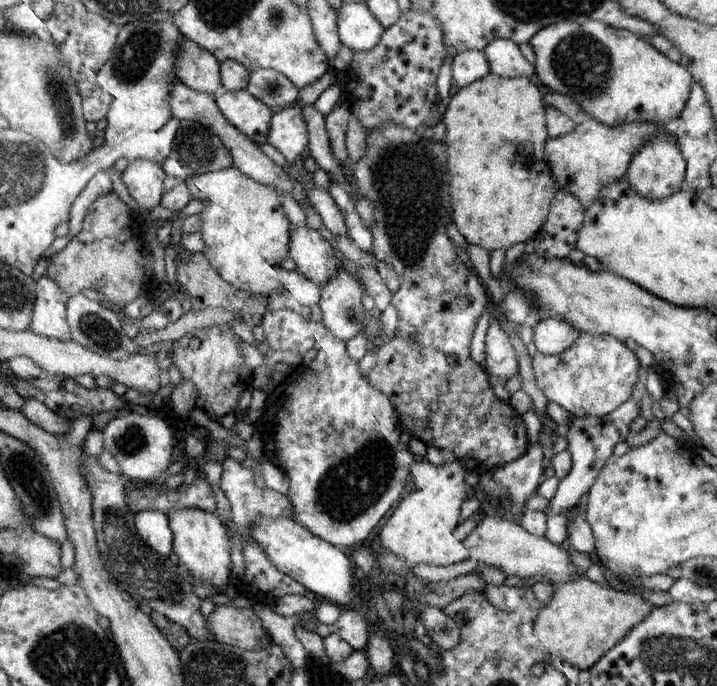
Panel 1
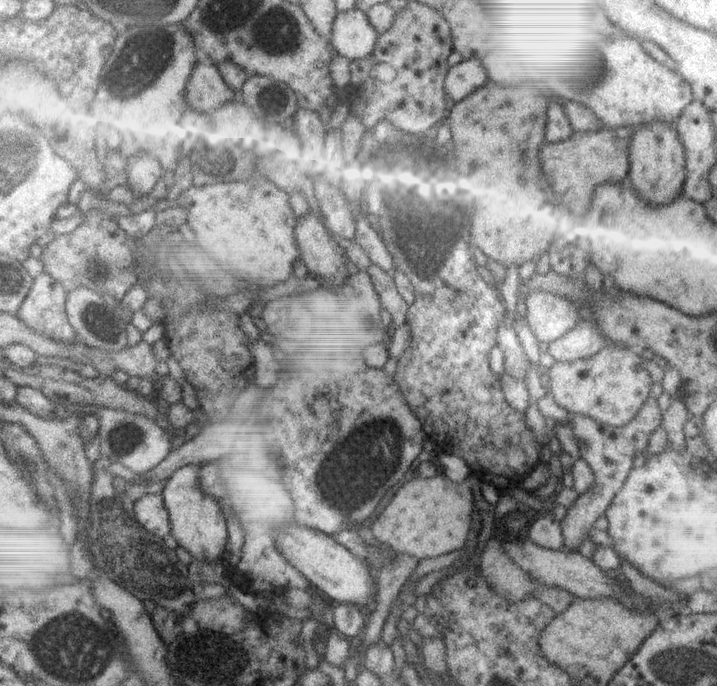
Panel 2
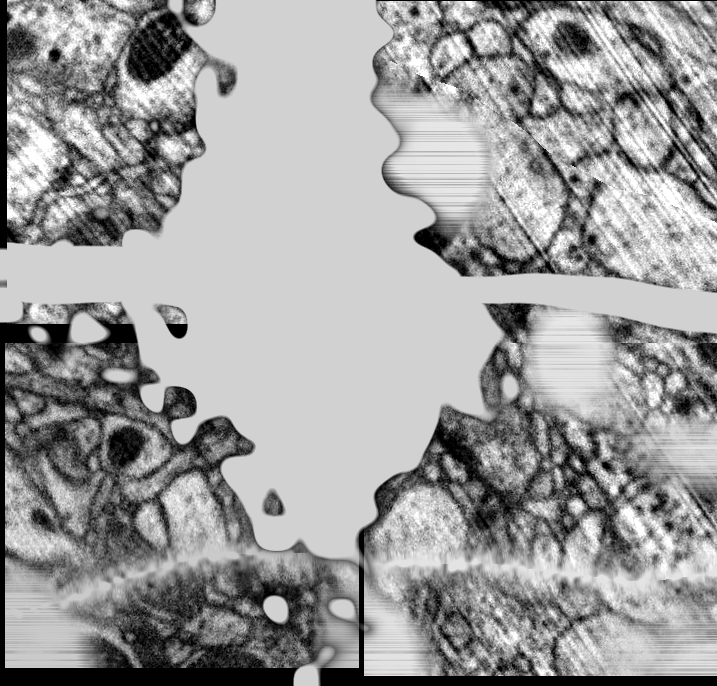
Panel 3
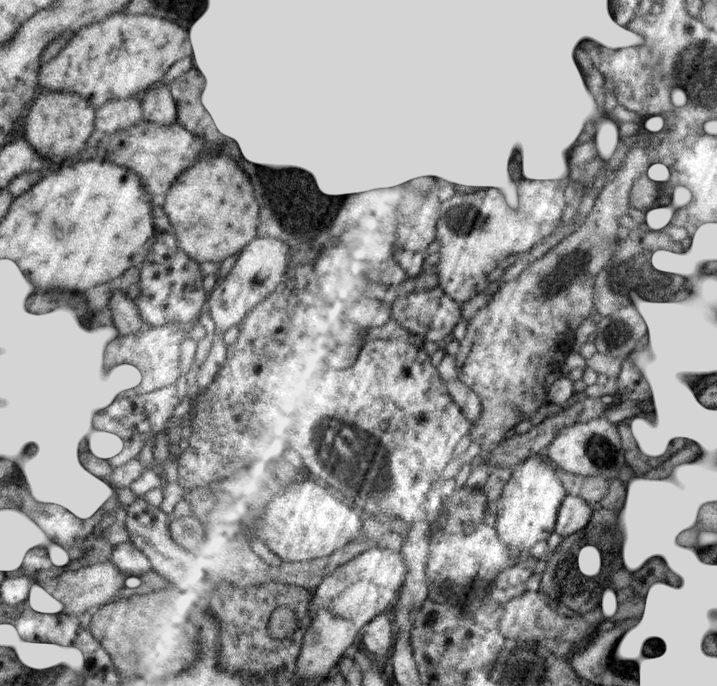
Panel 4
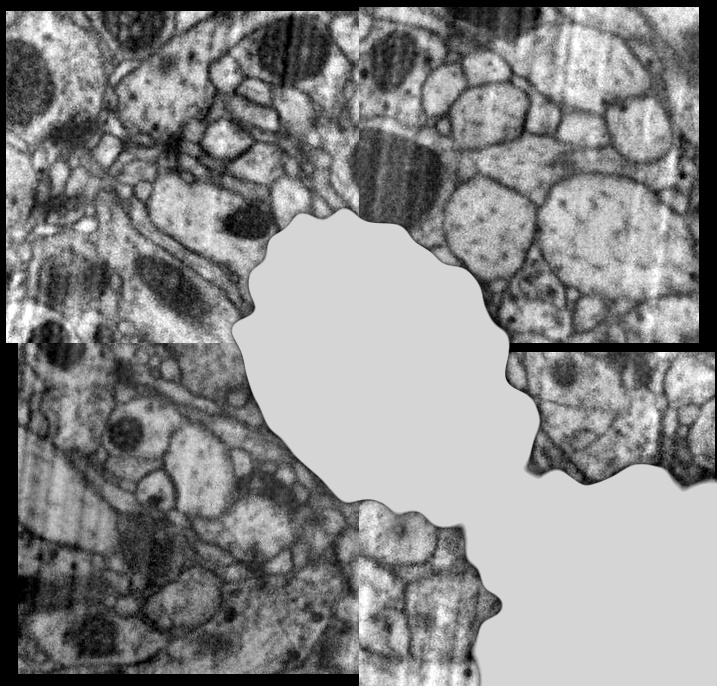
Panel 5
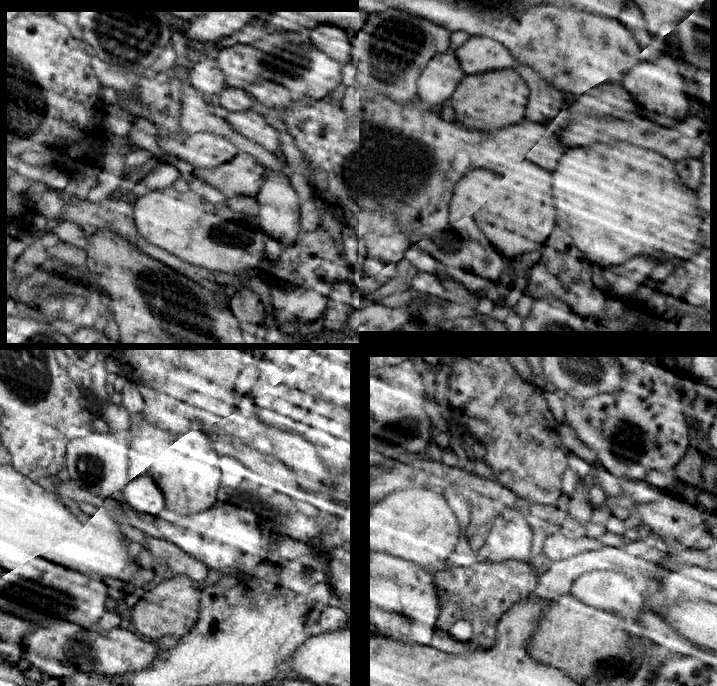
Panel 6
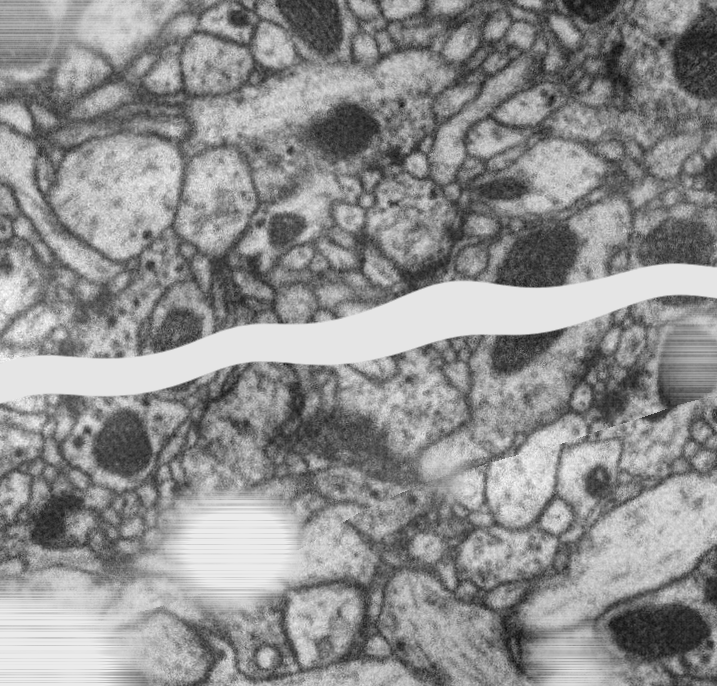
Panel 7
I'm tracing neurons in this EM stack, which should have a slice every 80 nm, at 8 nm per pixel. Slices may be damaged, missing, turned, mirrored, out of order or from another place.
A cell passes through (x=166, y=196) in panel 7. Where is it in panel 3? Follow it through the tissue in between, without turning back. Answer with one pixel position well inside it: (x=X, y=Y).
(x=651, y=232)

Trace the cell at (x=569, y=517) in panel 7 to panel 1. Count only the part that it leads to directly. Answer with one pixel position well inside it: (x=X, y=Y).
(x=155, y=528)

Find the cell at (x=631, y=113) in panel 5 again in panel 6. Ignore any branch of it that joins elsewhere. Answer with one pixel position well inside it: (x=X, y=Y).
(x=657, y=85)

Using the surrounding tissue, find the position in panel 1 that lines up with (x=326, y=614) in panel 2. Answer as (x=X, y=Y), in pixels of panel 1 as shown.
(x=327, y=623)

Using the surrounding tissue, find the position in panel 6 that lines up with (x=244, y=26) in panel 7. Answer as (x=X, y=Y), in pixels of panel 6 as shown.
(x=463, y=57)

